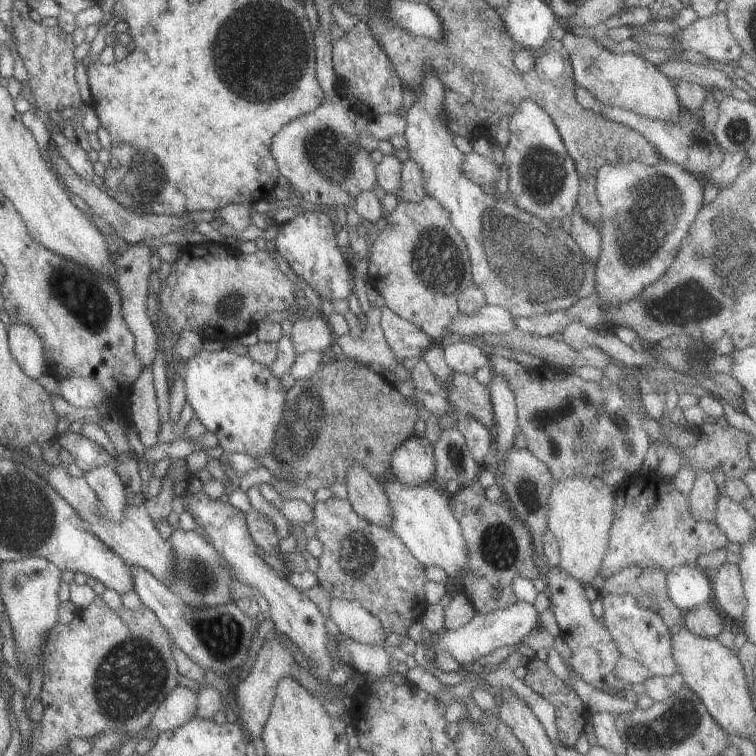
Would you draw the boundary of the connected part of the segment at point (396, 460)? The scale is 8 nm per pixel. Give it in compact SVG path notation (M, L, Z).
M407 436L391 454L389 476L403 484L433 484L435 452L425 436Z

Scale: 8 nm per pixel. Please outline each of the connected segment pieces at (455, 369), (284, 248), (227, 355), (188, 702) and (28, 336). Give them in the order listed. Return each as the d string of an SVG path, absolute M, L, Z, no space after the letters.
M469 342L447 344L443 348L443 358L445 364L451 368L451 372L459 376L475 376L477 370L489 366L487 354Z
M321 210L303 212L291 218L289 222L277 226L277 234L271 240L271 248L289 264L289 268L297 278L301 278L313 288L313 292L319 298L325 296L329 298L329 302L335 302L335 300L347 300L347 296L351 296L351 288L355 286L355 282L353 276L349 276L347 272L349 264L343 260L335 244L335 230L331 220Z
M201 348L191 358L185 358L177 372L183 380L185 402L191 406L195 420L211 432L225 454L245 452L251 458L271 454L273 434L281 420L285 394L279 388L279 380L269 374L267 366L261 366L247 356L237 356L231 350L205 350Z
M177 686L157 706L149 728L157 730L157 734L161 734L161 732L175 730L175 728L187 724L193 718L195 700L197 700L195 692L191 692L191 690L183 688L183 686Z
M11 324L7 328L7 346L13 362L19 366L23 376L37 380L41 374L45 374L41 342L31 328L23 324Z

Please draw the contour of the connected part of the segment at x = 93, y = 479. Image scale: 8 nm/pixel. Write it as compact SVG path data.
M95 466L87 472L83 472L85 484L93 490L93 494L99 498L97 510L109 520L119 522L125 504L123 484L117 478L117 474L111 470L111 466Z

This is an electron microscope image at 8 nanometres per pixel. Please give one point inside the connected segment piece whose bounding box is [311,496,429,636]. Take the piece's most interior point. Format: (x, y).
(370, 566)

